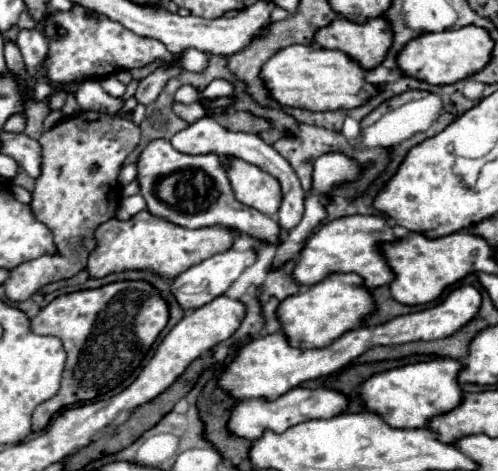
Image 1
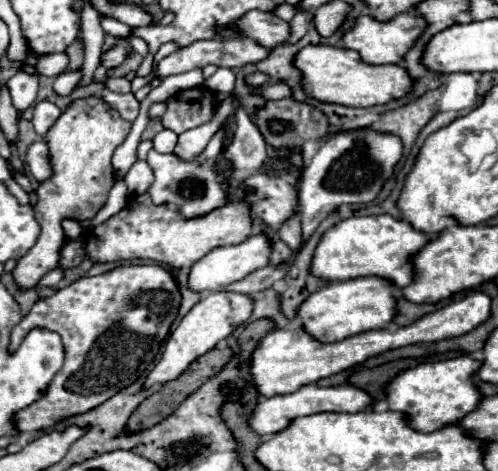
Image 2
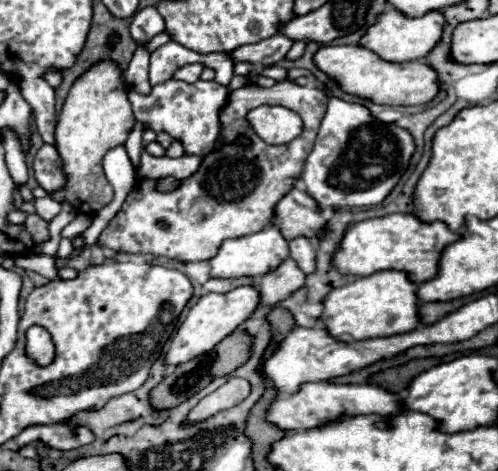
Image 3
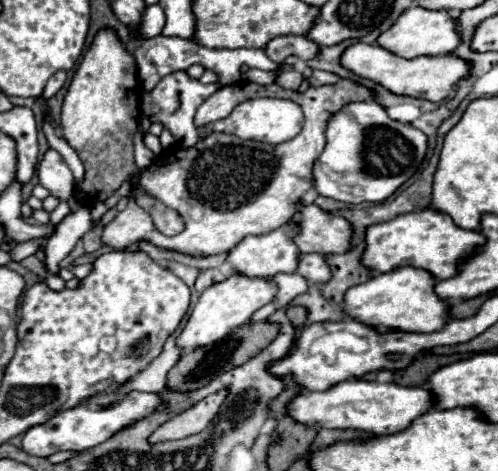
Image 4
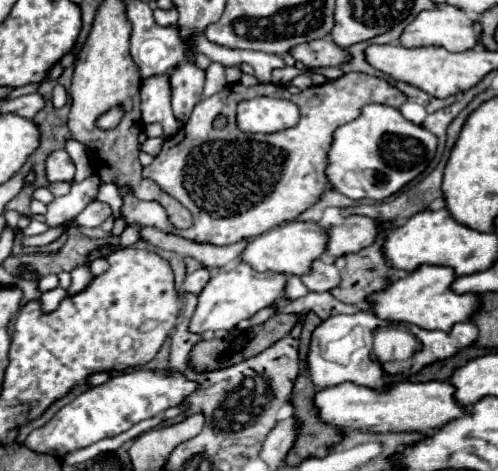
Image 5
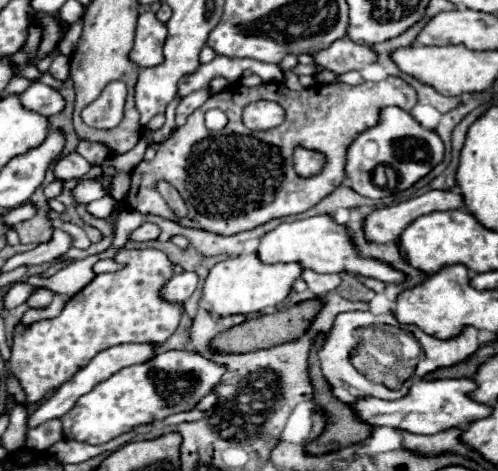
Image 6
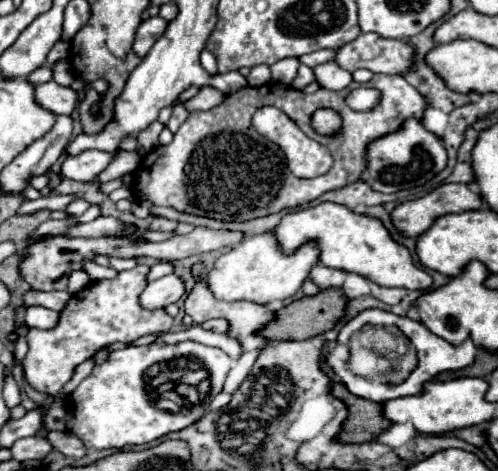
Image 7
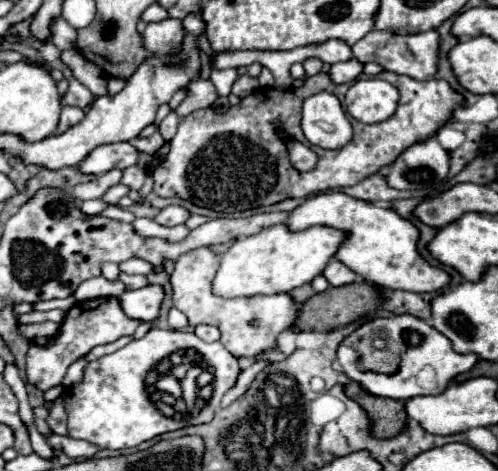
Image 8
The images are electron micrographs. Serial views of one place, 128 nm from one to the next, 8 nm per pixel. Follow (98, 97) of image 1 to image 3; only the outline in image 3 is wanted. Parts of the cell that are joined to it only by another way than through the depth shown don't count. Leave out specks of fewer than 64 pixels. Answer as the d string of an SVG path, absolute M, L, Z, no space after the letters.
M166 80L152 88L148 96L130 90L128 100L132 102L132 110L138 122L146 124L156 132L166 132L174 140L178 140L186 154L190 156L204 156L214 148L214 142L220 134L221 125L218 120L220 104L224 102L224 86L212 82L182 82L182 80Z

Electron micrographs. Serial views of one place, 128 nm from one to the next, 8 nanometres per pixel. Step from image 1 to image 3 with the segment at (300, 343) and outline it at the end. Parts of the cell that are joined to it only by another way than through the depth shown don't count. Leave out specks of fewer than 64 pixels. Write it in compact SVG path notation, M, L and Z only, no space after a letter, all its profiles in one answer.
M384 270L366 278L356 278L340 288L334 288L324 300L322 318L328 332L342 342L360 342L368 338L384 338L416 330L420 322L418 284L406 272Z

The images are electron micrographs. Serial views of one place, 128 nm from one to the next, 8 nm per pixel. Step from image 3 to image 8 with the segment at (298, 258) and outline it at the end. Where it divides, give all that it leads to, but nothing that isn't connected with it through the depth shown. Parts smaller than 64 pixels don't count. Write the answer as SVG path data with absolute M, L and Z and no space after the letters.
M330 260L322 274L326 276L326 280L328 280L332 286L346 286L346 284L352 284L352 282L358 280L358 276L356 276L348 266L340 264L338 260Z

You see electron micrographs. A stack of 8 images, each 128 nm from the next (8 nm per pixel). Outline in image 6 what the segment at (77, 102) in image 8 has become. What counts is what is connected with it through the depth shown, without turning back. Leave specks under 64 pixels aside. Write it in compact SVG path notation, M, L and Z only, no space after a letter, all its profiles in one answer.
M34 82L22 96L20 96L22 104L28 108L28 110L34 110L34 112L40 112L42 116L54 116L54 114L60 114L64 110L64 96L42 84L42 82Z

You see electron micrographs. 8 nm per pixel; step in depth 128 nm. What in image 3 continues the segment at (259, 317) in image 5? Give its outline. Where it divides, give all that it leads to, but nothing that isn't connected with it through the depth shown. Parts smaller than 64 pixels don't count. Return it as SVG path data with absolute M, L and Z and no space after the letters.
M288 258L284 264L280 264L280 268L270 272L268 276L262 276L262 280L260 280L262 306L272 308L272 306L280 304L282 300L290 298L304 284L306 284L304 272L300 272L300 268L296 268L294 260Z

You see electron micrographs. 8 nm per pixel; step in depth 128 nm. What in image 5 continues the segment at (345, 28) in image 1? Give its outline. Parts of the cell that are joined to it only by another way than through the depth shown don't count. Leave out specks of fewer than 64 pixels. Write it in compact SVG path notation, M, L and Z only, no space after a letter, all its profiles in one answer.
M440 6L432 10L424 10L416 16L414 22L410 22L402 32L402 46L406 48L418 48L418 46L442 46L450 52L464 52L478 44L480 28L478 22L470 20L468 14L456 6Z

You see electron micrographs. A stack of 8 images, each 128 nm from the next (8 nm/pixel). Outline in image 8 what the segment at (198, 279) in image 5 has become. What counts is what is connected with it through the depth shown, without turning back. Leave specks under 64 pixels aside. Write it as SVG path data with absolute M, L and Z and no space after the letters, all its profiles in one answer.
M148 284L140 290L124 292L118 300L120 300L120 306L128 318L152 322L158 316L162 296L164 296L164 290L160 286Z

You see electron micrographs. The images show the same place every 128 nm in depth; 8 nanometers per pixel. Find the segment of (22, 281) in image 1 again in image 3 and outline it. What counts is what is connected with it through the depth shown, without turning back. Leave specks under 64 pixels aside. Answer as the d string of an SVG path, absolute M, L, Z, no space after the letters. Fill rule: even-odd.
M102 60L90 66L80 78L74 80L56 126L56 150L62 156L68 184L64 190L50 194L54 200L68 200L76 212L96 214L112 202L114 190L102 172L102 158L108 150L122 146L132 132L136 118L128 100L128 84L118 62ZM28 214L26 216L26 222L24 222L24 226L26 226L26 230L28 230L28 234L34 238L34 242L44 242L44 240L48 240L48 222L46 220L42 220L40 216L36 216L36 214Z

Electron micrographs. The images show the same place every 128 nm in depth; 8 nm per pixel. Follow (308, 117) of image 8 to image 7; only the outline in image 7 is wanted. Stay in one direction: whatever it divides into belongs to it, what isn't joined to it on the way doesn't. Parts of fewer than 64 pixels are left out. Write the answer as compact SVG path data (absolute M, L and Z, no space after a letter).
M318 108L312 114L312 128L322 136L336 136L342 130L342 116L332 108Z

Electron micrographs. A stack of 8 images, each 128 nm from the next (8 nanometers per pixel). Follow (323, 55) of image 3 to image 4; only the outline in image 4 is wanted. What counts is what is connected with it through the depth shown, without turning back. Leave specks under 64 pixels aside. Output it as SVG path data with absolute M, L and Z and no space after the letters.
M358 42L342 54L342 66L352 70L354 74L362 78L370 78L376 84L382 84L390 92L426 98L430 102L442 102L450 96L450 92L456 88L460 80L470 78L472 64L464 58L458 58L454 54L442 54L442 56L416 56L416 58L402 58L394 52L382 48L380 44L364 44Z

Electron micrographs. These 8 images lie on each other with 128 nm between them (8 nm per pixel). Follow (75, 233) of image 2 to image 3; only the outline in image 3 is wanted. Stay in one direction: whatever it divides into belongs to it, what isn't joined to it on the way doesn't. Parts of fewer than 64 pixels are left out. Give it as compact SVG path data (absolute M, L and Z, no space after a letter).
M50 196L36 199L34 206L36 206L38 216L44 218L44 220L50 220L50 218L54 218L54 216L60 212L60 204L58 204L54 198L50 198Z

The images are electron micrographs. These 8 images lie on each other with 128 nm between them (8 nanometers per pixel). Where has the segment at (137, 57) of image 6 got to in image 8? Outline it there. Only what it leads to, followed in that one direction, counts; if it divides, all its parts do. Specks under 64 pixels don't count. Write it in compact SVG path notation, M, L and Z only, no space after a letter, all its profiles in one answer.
M166 18L158 24L148 24L144 32L144 46L152 54L170 56L180 52L184 40L184 26L182 20Z

